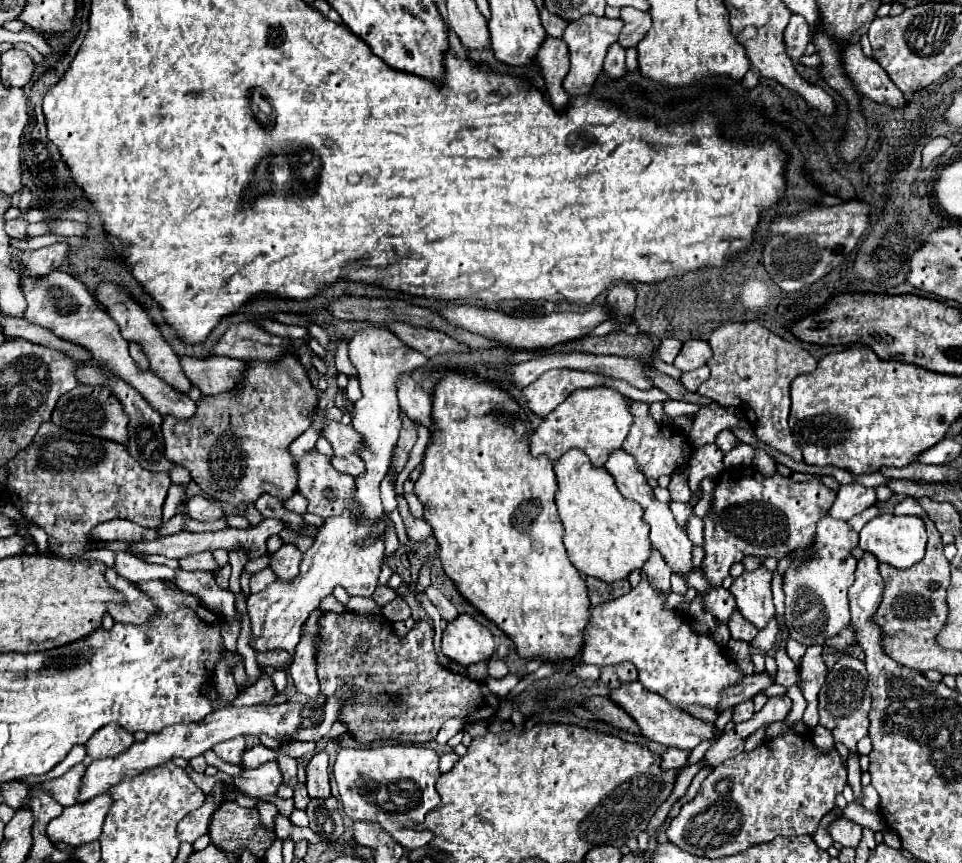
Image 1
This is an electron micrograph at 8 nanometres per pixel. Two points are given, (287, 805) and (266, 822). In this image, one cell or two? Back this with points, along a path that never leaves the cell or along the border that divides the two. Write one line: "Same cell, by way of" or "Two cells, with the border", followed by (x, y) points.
Two cells, with the border (258, 800), (264, 800), (275, 803), (275, 806), (278, 806), (278, 809), (280, 811)

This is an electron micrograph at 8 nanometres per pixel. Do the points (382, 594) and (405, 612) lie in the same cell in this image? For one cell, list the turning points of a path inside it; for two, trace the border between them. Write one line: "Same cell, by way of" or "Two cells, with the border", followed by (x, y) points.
Two cells, with the border (381, 608), (385, 607), (387, 604), (393, 603), (397, 596)

